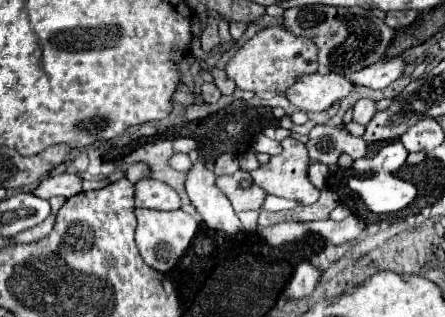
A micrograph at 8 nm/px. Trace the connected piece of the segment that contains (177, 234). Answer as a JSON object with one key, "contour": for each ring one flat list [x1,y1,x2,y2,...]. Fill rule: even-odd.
{"contour":[[136,208,138,228,136,228,136,244,138,250,148,266,152,266,158,272,168,272,176,266,180,256,186,252,190,240,194,238,198,230,198,220,182,210,172,212,160,212,160,210,148,210,148,208]]}

